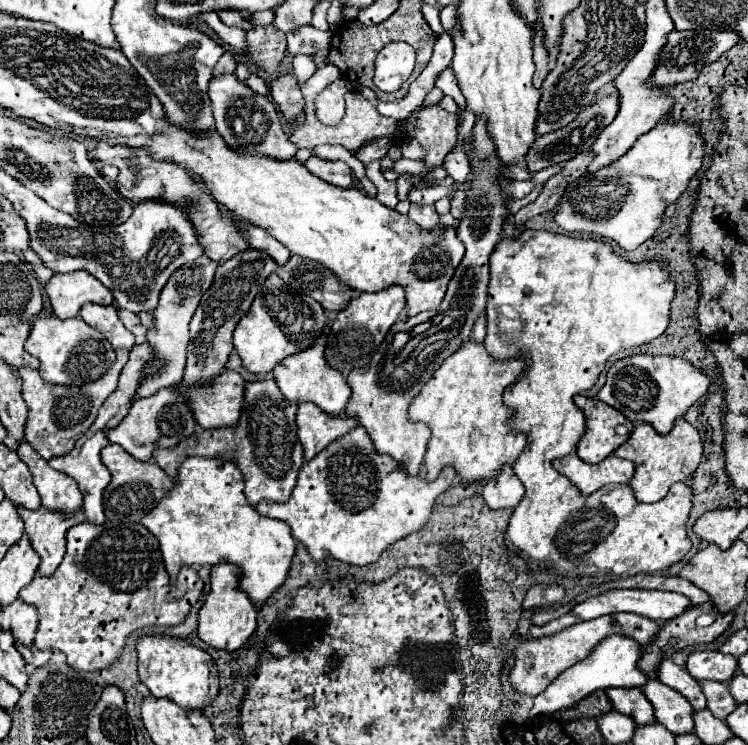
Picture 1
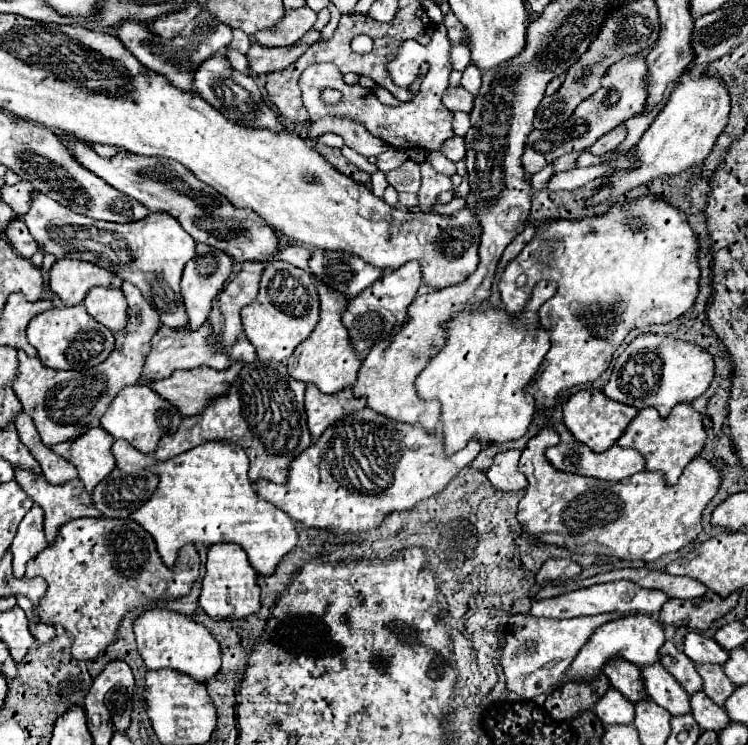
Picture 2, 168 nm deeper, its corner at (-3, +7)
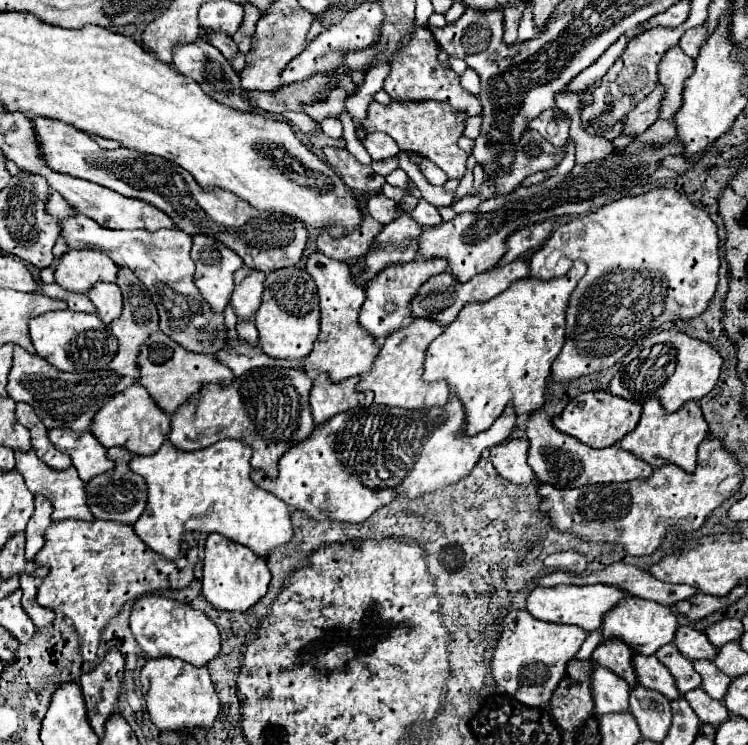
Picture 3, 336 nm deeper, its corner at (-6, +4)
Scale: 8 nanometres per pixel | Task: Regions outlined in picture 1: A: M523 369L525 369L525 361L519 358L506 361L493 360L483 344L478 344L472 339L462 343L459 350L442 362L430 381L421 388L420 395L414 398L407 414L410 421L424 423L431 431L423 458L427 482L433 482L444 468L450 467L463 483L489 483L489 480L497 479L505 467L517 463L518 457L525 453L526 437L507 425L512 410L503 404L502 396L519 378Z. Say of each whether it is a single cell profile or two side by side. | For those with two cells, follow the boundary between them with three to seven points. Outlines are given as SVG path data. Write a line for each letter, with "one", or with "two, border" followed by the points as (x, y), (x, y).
A: one

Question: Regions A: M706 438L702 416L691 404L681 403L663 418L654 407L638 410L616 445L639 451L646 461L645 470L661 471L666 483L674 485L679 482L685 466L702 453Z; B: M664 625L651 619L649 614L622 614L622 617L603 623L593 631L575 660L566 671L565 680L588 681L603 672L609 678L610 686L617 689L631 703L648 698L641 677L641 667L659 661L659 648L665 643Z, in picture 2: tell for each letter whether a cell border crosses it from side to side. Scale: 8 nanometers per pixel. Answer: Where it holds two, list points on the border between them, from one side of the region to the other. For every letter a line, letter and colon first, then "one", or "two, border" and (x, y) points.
A: one
B: two, border (639, 668), (629, 660), (618, 656), (608, 660), (602, 666), (602, 671)

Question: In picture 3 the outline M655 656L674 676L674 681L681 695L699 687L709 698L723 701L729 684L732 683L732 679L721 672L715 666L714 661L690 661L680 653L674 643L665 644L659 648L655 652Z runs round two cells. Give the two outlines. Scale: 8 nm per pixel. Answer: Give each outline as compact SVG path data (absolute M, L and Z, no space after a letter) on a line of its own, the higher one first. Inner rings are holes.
M674 643L665 644L659 648L655 652L655 656L674 676L674 681L681 695L701 686L701 676L694 670L693 661L683 656Z
M695 660L693 661L694 670L701 676L701 686L709 698L713 700L723 701L724 696L728 692L729 684L732 679L728 675L721 672L714 664L714 661Z

